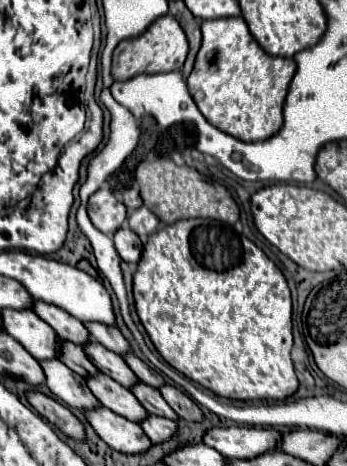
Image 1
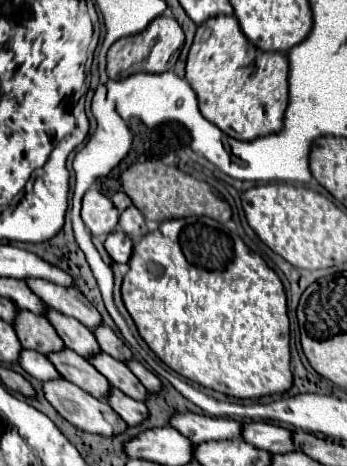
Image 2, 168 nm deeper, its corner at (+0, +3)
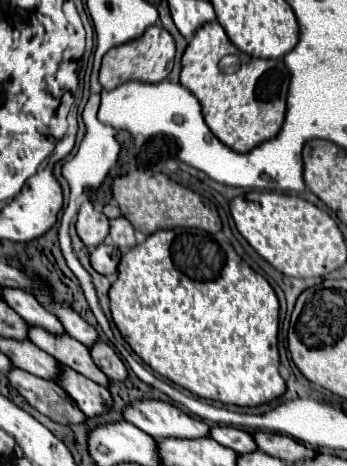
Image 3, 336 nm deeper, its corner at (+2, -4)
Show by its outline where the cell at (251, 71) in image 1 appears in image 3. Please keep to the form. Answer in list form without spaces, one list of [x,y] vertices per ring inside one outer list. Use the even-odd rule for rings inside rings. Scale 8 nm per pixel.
[[[210,22],[204,24],[196,30],[194,38],[190,40],[188,48],[184,50],[182,56],[182,72],[180,72],[180,84],[184,88],[188,88],[202,104],[202,114],[204,120],[208,124],[208,128],[212,130],[212,134],[226,144],[228,148],[232,148],[234,152],[250,152],[252,148],[256,148],[258,144],[274,138],[284,122],[284,114],[286,114],[286,94],[288,94],[288,84],[290,84],[290,72],[286,68],[286,64],[282,60],[262,60],[262,58],[250,58],[242,52],[238,52],[238,48],[234,48],[234,44],[228,40],[226,32],[222,30],[220,24]],[[226,54],[238,54],[242,60],[242,68],[236,74],[224,74],[218,68],[218,60]]]

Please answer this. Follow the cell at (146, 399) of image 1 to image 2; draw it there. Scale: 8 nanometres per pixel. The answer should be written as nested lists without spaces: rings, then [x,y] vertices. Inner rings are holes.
[[[100,353],[100,355],[96,355],[88,361],[112,383],[112,387],[120,389],[122,393],[126,393],[128,397],[132,397],[136,401],[146,401],[148,399],[150,393],[144,389],[140,379],[136,379],[136,375],[132,375],[132,371],[124,363],[108,357],[106,353]]]

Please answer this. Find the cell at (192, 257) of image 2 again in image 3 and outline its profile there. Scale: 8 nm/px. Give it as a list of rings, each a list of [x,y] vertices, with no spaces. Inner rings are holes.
[[[192,228],[158,230],[158,232],[150,234],[142,244],[136,244],[128,254],[122,256],[120,266],[118,266],[118,278],[110,286],[108,298],[110,298],[110,312],[112,312],[112,318],[114,318],[114,324],[120,330],[120,334],[124,336],[124,340],[130,344],[130,348],[154,372],[158,372],[160,376],[168,378],[170,382],[186,388],[194,396],[214,400],[214,402],[222,402],[222,404],[234,404],[234,406],[258,406],[258,404],[270,402],[274,398],[280,398],[284,394],[286,384],[278,374],[278,364],[280,364],[280,356],[278,356],[278,310],[280,310],[278,298],[276,298],[272,286],[266,282],[266,278],[256,274],[234,252],[234,248],[228,242],[220,244],[212,234],[208,234],[204,230],[192,230]]]

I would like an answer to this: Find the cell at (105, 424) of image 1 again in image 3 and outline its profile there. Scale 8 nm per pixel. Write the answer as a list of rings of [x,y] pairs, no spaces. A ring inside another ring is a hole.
[[[10,368],[6,376],[8,382],[24,396],[30,406],[34,406],[38,412],[52,418],[54,422],[78,424],[86,420],[86,416],[72,404],[70,396],[66,396],[66,392],[62,392],[62,388],[58,388],[52,380],[38,378],[18,368]]]

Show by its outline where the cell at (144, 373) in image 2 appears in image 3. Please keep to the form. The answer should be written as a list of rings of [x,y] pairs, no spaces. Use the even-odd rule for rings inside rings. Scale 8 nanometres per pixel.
[[[96,340],[92,346],[88,346],[90,356],[94,364],[110,378],[110,380],[126,380],[128,372],[124,362],[118,358],[118,354],[102,340]]]

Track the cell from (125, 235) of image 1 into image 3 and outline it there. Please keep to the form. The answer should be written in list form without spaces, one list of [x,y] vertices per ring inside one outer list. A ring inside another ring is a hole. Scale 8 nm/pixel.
[[[102,242],[100,246],[96,246],[90,254],[90,264],[92,268],[102,274],[102,276],[112,276],[116,274],[116,268],[118,268],[118,262],[120,262],[120,252],[118,248],[114,248],[112,244],[108,242]]]

